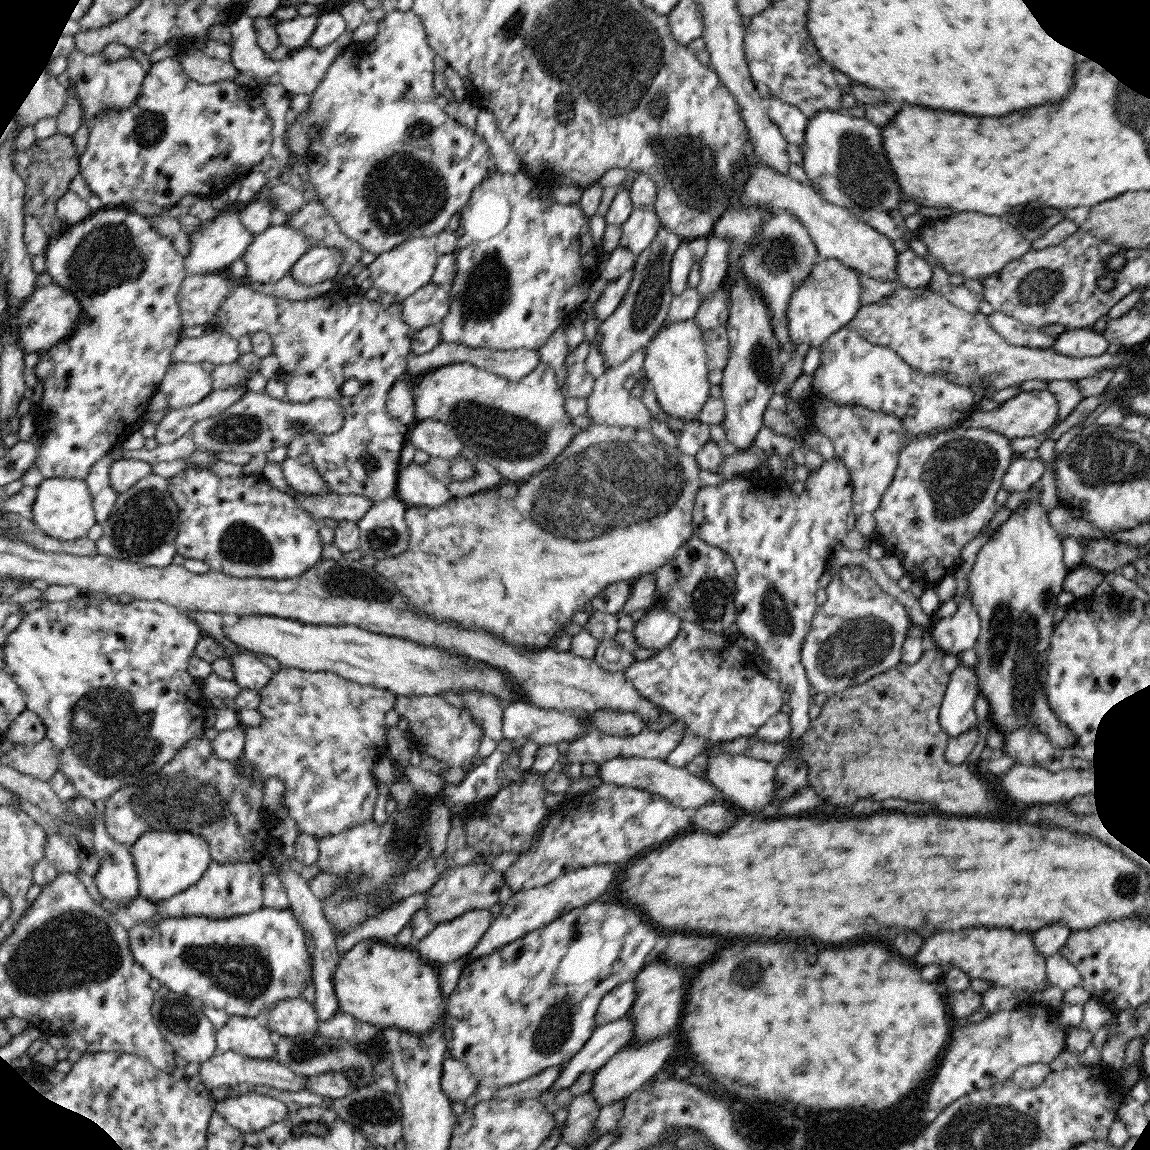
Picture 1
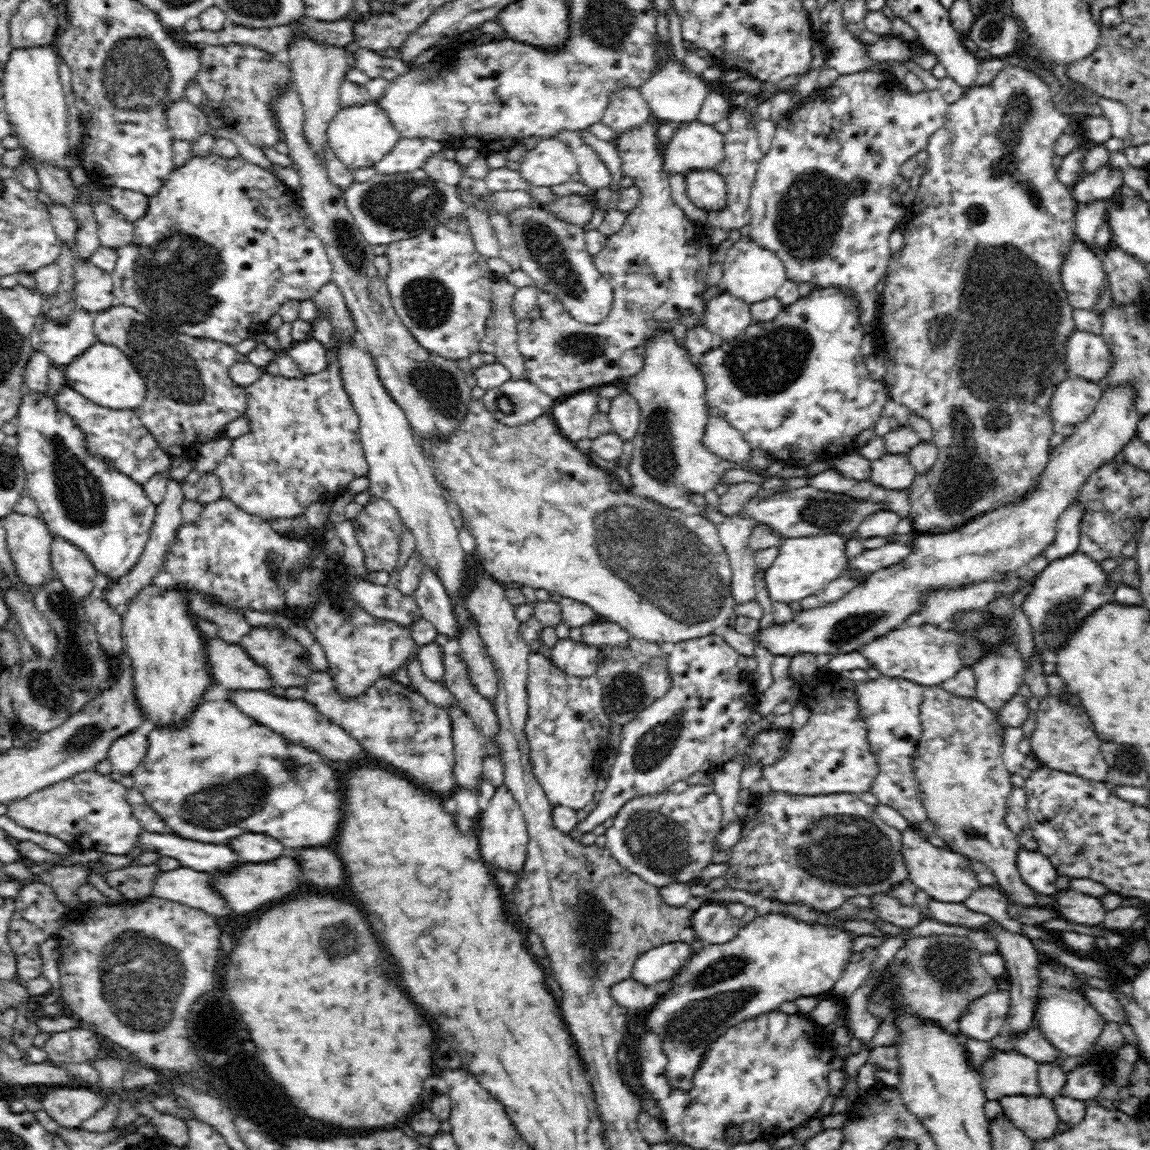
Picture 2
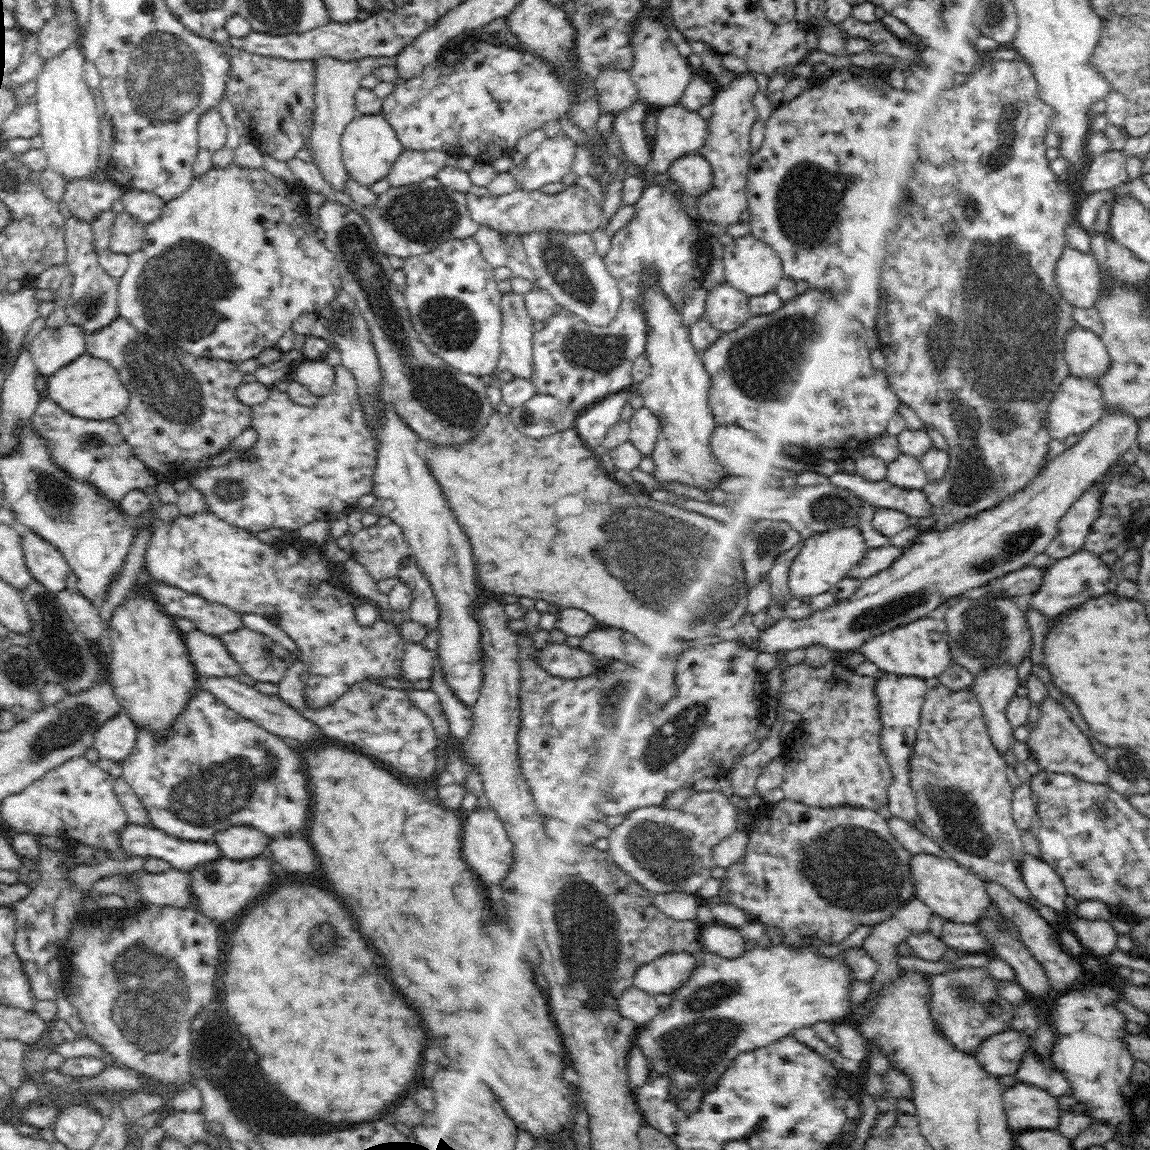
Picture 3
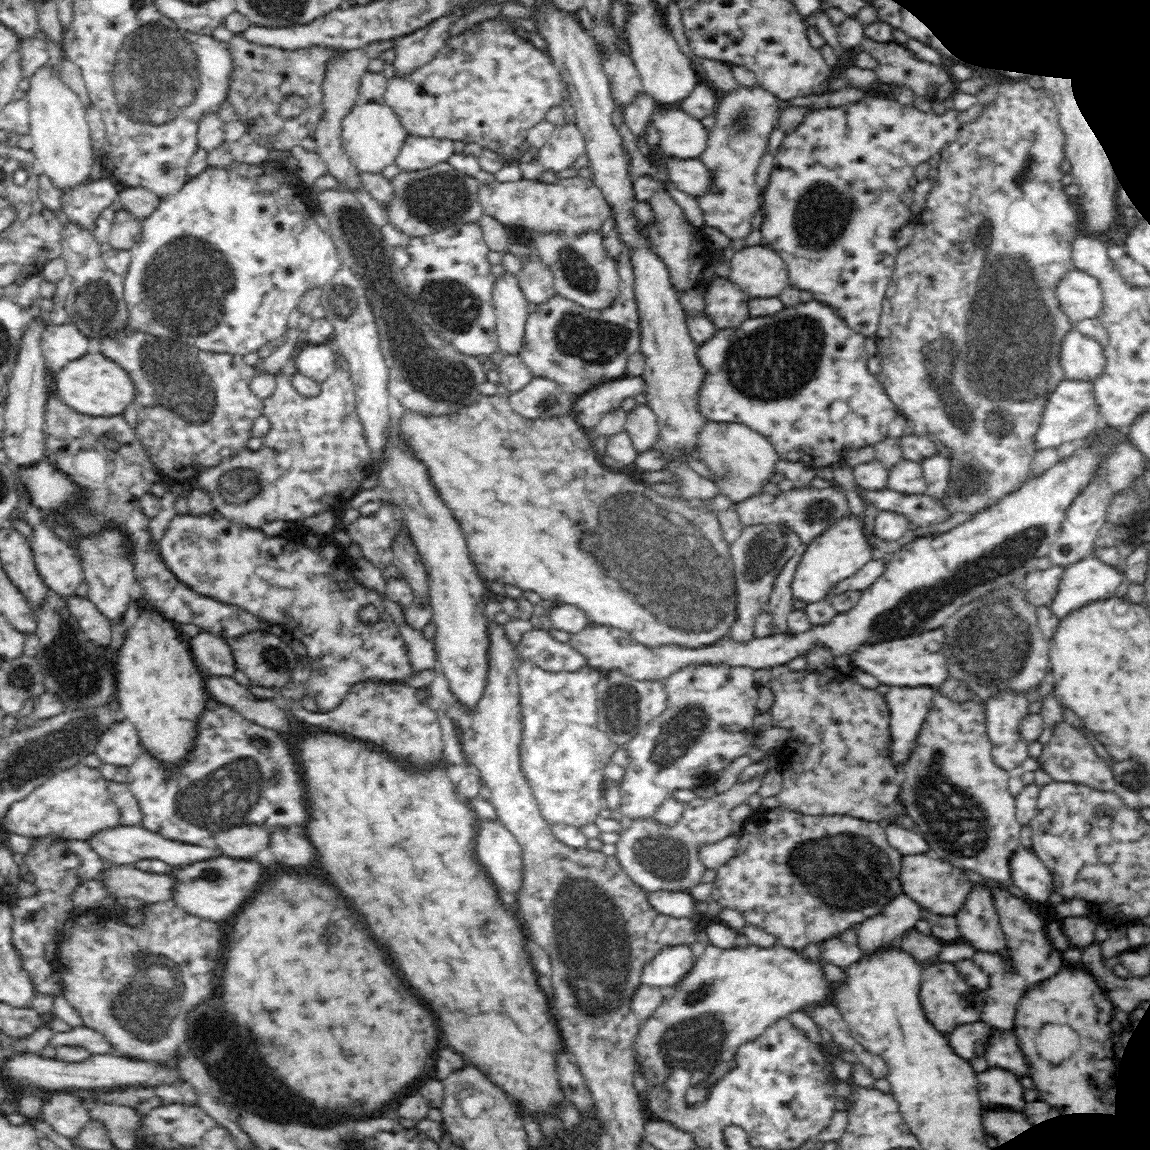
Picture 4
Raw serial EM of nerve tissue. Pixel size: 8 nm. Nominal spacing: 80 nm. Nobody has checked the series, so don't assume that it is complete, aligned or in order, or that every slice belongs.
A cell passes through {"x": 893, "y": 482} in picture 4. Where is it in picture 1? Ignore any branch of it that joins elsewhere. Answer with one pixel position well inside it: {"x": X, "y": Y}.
{"x": 639, "y": 229}

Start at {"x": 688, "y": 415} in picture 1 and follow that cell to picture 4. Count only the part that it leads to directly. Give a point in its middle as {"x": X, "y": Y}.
{"x": 843, "y": 550}

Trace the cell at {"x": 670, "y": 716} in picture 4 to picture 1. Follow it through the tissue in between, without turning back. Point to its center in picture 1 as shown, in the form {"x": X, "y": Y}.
{"x": 779, "y": 552}

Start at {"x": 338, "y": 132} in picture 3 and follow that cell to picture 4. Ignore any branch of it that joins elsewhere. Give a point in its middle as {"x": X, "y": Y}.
{"x": 343, "y": 72}

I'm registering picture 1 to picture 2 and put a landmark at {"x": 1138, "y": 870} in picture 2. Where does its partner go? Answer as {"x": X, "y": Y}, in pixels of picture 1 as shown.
{"x": 1137, "y": 266}

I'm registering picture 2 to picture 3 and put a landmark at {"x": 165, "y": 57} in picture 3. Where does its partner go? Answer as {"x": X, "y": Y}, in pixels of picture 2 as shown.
{"x": 138, "y": 60}

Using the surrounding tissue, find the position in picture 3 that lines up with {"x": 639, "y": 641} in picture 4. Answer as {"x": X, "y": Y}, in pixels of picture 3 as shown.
{"x": 645, "y": 643}

